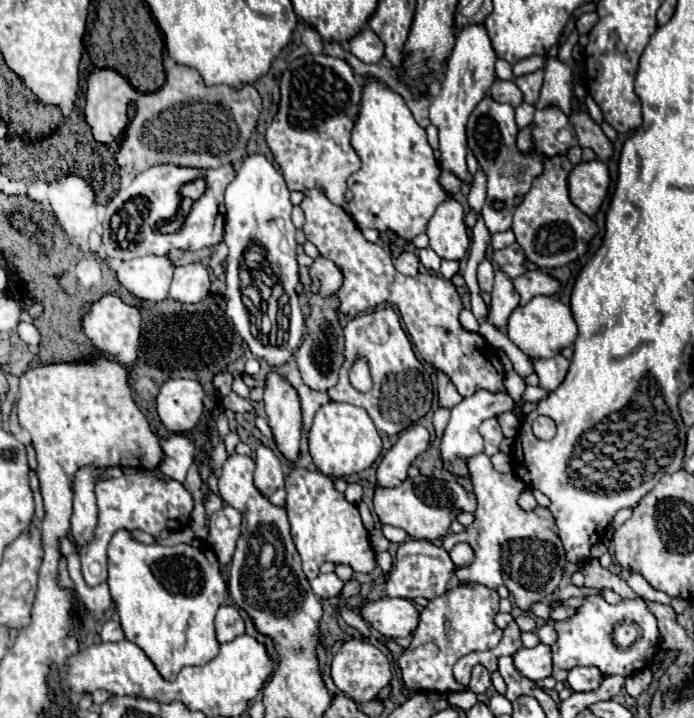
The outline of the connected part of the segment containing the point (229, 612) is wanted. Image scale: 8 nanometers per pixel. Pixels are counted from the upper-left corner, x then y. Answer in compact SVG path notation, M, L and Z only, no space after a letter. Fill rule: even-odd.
M222 606L216 614L214 626L216 626L216 640L220 644L230 642L236 636L244 634L244 620L242 620L238 608L234 608L234 606Z

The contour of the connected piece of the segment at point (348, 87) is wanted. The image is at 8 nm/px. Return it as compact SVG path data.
M308 54L292 60L282 72L280 92L280 108L266 130L266 142L282 168L288 190L322 188L334 204L344 208L346 180L360 168L360 158L350 144L350 136L360 114L364 84L346 60Z

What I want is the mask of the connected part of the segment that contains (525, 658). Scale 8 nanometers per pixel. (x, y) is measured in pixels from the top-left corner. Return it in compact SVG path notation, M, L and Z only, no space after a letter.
M538 644L534 648L520 648L514 656L514 664L520 670L522 676L540 682L552 674L552 656L550 656L550 646Z

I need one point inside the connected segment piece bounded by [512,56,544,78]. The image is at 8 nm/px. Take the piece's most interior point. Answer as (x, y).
(532, 64)

